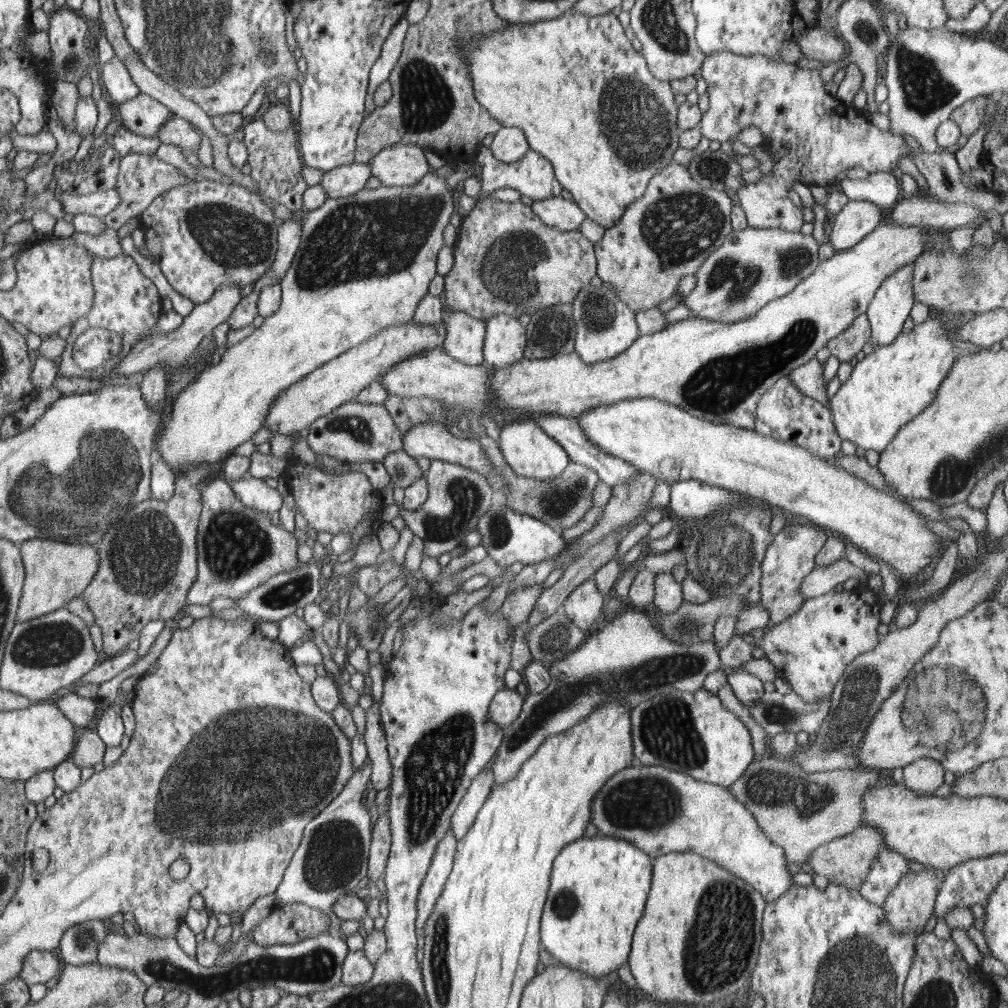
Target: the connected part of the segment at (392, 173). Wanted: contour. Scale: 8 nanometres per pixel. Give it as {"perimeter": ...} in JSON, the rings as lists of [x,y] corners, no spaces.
{"perimeter":[[[404,143],[387,146],[370,161],[372,172],[387,187],[414,186],[428,173],[420,147]]]}

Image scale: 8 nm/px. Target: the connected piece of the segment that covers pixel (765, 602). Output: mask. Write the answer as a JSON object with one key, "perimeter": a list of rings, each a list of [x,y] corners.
{"perimeter":[[[789,525],[775,536],[775,542],[768,547],[766,558],[763,562],[763,598],[761,605],[771,612],[771,620],[775,624],[786,620],[788,616],[796,614],[803,604],[804,596],[798,594],[798,587],[802,579],[810,574],[816,567],[816,555],[824,546],[830,533],[820,526]]]}

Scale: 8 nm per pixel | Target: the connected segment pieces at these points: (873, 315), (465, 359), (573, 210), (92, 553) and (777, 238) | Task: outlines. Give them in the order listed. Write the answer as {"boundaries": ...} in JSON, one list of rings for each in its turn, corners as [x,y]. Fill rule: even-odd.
{"boundaries":[[[[915,261],[908,262],[888,276],[877,288],[865,313],[871,326],[870,341],[886,346],[902,332],[913,306],[913,275]]],[[[449,312],[443,322],[447,328],[446,342],[443,343],[446,352],[466,365],[483,364],[485,321],[464,312]]],[[[550,197],[534,201],[531,205],[535,214],[551,228],[560,232],[577,231],[586,220],[586,213],[575,203],[564,197]]],[[[28,539],[19,544],[26,566],[26,582],[19,606],[17,622],[26,622],[58,611],[90,586],[101,566],[101,557],[96,545],[64,544],[50,539]]],[[[746,228],[732,232],[725,243],[716,250],[696,274],[694,290],[684,297],[686,307],[692,311],[691,317],[703,318],[724,323],[736,323],[762,311],[772,300],[787,296],[795,291],[802,280],[816,271],[819,244],[807,232],[789,232],[782,228]]]]}

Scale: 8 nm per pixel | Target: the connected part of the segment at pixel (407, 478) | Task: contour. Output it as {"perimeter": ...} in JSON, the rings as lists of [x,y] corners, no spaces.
{"perimeter":[[[404,449],[398,450],[398,452],[388,452],[383,458],[382,464],[390,476],[393,487],[408,488],[410,484],[414,484],[418,478],[424,476],[417,459],[408,455]]]}

